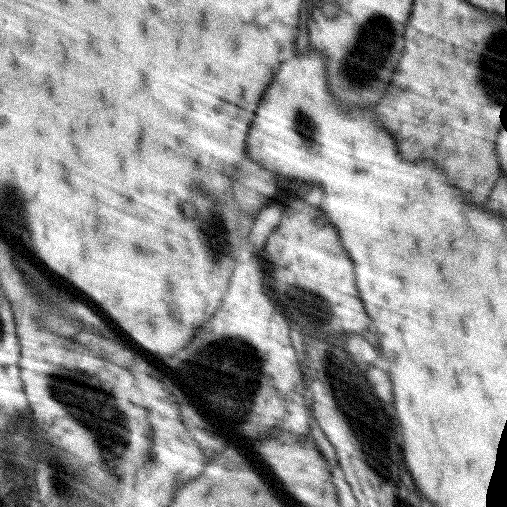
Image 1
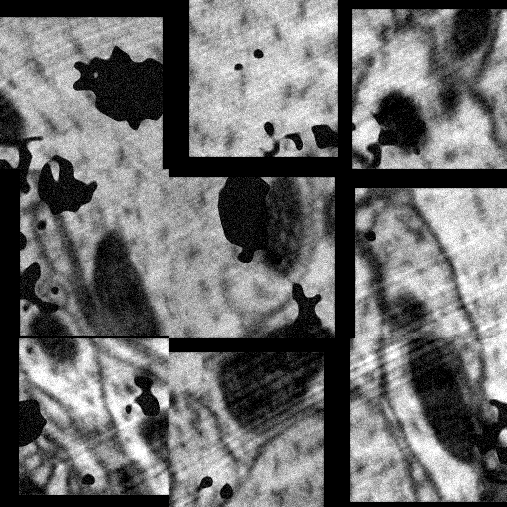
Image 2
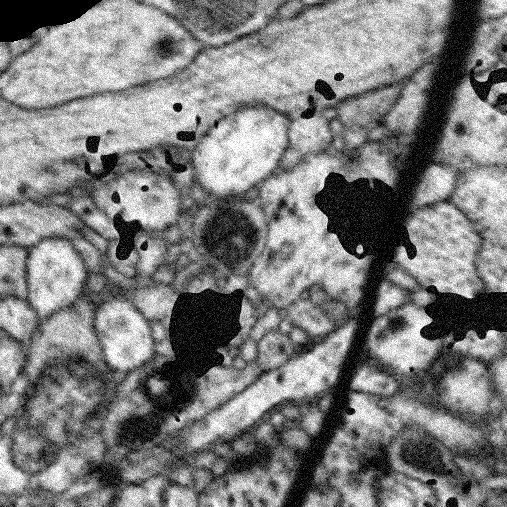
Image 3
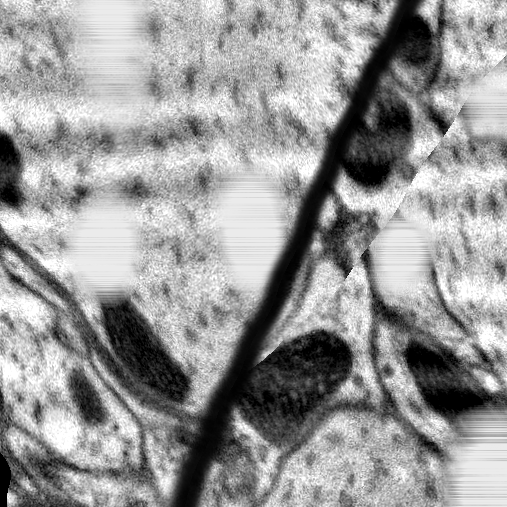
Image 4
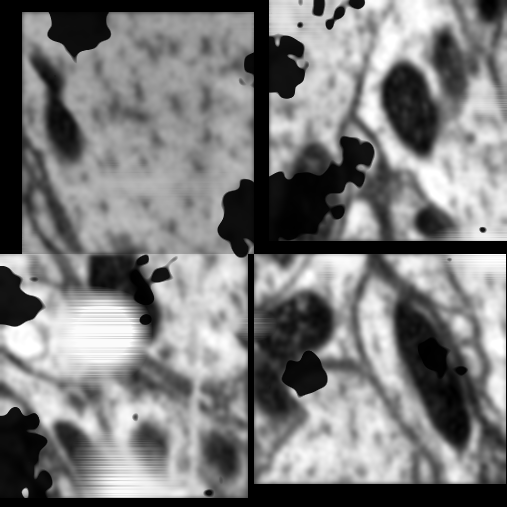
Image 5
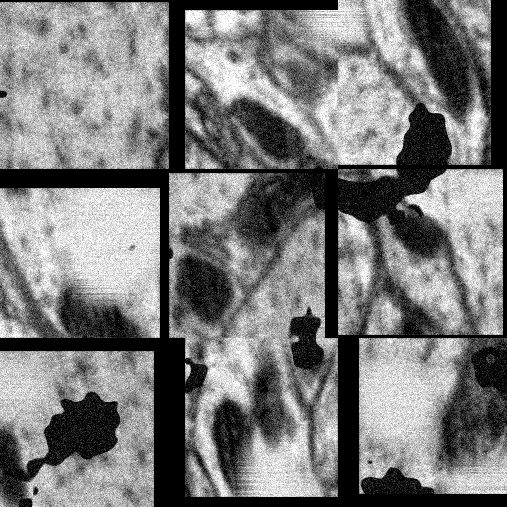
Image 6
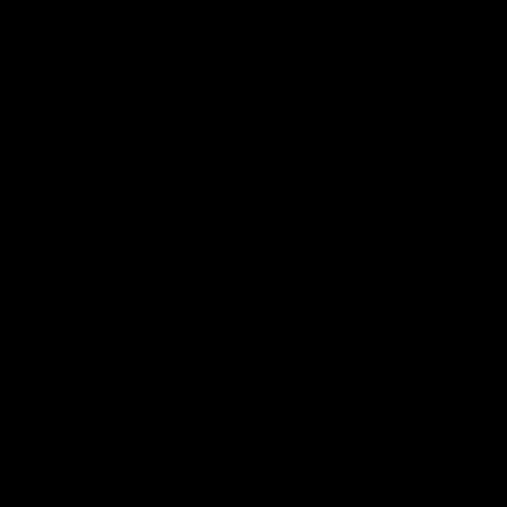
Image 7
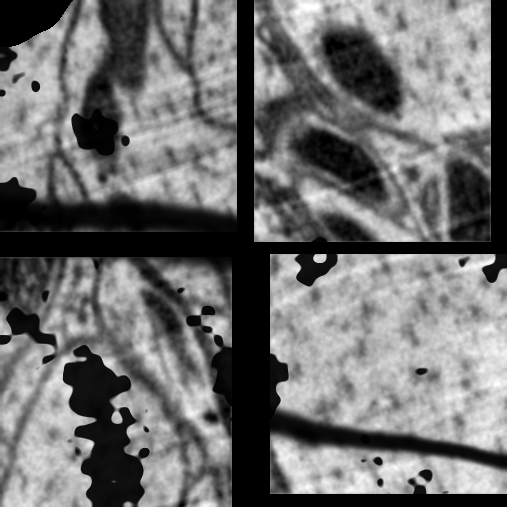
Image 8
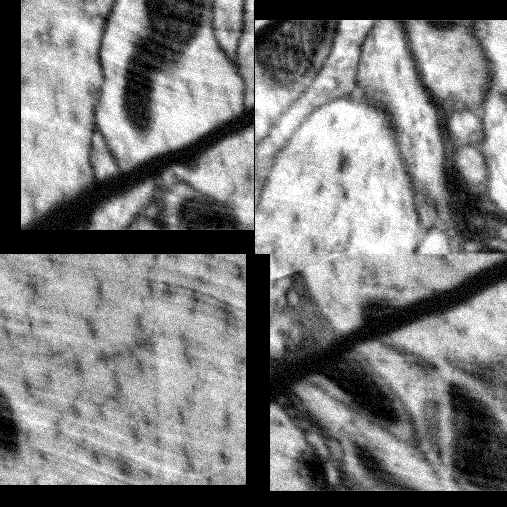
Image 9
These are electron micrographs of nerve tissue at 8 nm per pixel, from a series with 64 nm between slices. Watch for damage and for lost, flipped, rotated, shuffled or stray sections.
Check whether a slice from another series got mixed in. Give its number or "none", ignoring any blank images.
3

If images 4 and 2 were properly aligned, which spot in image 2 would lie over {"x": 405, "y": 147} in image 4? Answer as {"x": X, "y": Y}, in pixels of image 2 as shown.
{"x": 456, "y": 125}

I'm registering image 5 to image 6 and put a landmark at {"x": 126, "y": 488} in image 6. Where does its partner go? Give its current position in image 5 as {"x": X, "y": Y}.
{"x": 161, "y": 146}

